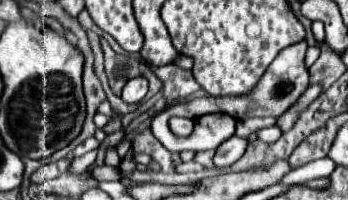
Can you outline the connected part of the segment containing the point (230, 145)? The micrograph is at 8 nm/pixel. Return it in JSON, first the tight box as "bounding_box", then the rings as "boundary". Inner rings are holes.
{"bounding_box":[214,135,248,167],"boundary":[[[232,135],[230,139],[226,139],[226,141],[216,149],[216,157],[214,157],[216,167],[228,167],[228,165],[232,165],[234,161],[238,161],[238,159],[244,155],[246,147],[248,147],[248,139],[246,139],[246,137]]]}

